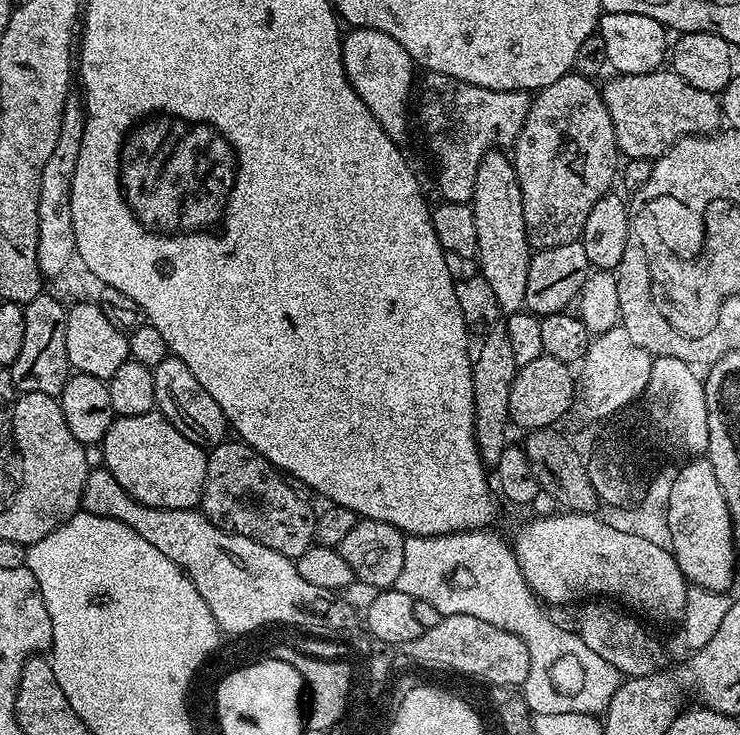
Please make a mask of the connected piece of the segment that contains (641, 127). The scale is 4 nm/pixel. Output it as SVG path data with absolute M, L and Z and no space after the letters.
M657 70L650 74L638 74L637 76L616 74L611 78L613 80L602 84L602 95L606 110L610 114L610 122L614 124L614 138L621 157L628 160L653 161L683 136L703 136L721 127L722 113L719 99L706 90L698 90L698 86L690 86L690 82L686 82L677 72Z

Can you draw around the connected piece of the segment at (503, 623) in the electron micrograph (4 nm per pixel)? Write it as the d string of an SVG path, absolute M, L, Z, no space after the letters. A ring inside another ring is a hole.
M492 531L451 532L445 536L405 535L406 558L395 587L421 605L429 604L440 616L471 614L482 618L482 622L490 622L490 626L498 626L498 630L518 634L530 650L530 674L522 685L529 712L535 715L603 714L622 682L621 672L615 664L606 662L602 654L594 654L576 632L554 626L549 613L524 580L513 545Z

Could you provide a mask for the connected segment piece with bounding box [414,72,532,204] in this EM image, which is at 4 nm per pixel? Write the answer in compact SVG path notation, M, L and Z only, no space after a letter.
M424 72L414 92L414 120L420 123L424 144L436 163L436 184L449 204L467 204L474 194L478 166L488 152L515 145L532 105L526 92L486 90L446 74Z

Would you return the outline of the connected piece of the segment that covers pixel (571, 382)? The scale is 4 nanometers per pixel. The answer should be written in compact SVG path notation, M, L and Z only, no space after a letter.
M539 356L534 362L526 362L516 369L516 377L510 386L509 421L523 430L550 428L571 410L578 396L578 380L573 369L558 362L558 358Z

